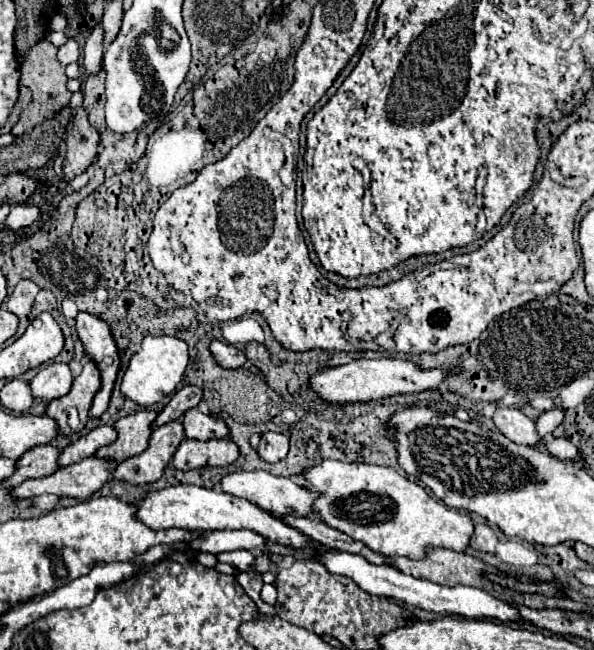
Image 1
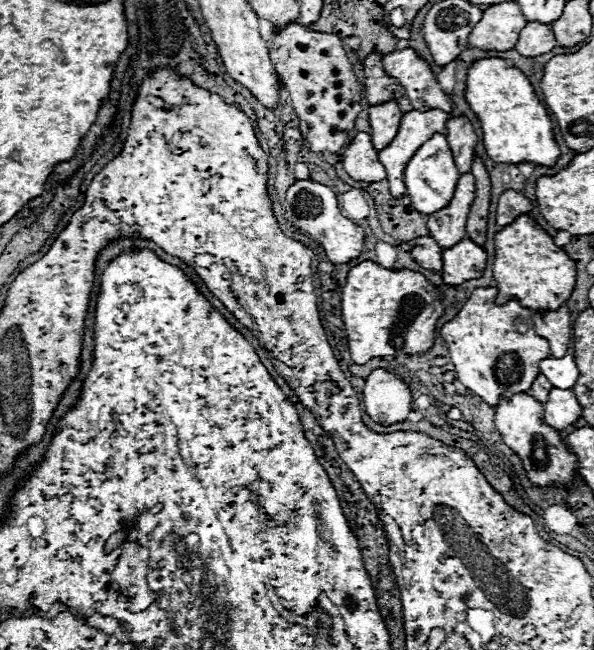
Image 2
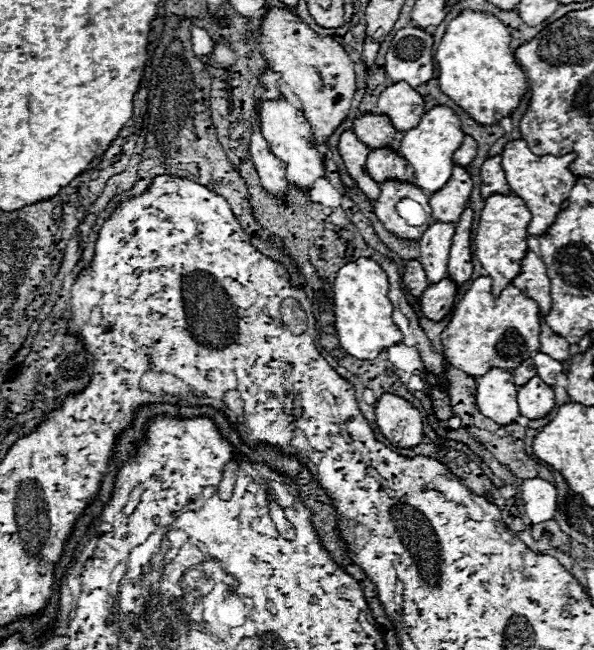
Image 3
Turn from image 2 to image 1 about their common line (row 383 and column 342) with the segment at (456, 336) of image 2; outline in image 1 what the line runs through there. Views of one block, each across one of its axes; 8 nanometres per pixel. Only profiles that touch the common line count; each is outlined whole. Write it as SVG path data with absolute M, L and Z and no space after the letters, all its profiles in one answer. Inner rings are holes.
M324 460L302 470L306 490L318 492L312 514L334 530L364 542L370 550L384 556L420 558L426 548L450 548L462 552L468 548L474 522L468 512L448 508L444 502L428 496L428 492L400 476L394 468L364 462Z

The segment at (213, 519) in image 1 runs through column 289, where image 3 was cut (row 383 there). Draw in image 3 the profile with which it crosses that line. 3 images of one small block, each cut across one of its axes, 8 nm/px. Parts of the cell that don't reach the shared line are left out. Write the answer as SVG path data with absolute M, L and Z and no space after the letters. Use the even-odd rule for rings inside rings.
M538 376L528 380L528 384L518 388L516 394L520 414L534 420L534 418L544 418L552 408L554 408L554 392L552 386L544 384Z

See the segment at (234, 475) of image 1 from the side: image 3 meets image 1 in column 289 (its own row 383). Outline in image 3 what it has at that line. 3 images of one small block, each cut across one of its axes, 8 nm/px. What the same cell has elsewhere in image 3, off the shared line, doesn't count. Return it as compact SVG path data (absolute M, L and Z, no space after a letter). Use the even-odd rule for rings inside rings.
M492 368L478 378L478 408L480 412L498 422L510 424L520 414L516 402L518 386L512 380L512 374L500 368Z

